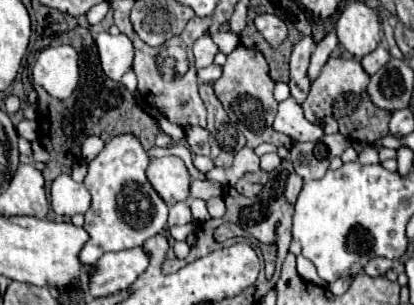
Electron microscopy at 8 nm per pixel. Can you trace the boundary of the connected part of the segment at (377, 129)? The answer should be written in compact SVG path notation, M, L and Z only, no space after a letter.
M330 57L321 69L319 77L311 85L311 93L307 101L303 103L303 111L307 121L313 125L319 125L323 117L333 117L339 123L339 131L353 143L357 141L375 141L387 135L387 123L391 119L391 113L385 109L379 109L367 93L369 75L363 71L361 63L354 59Z

